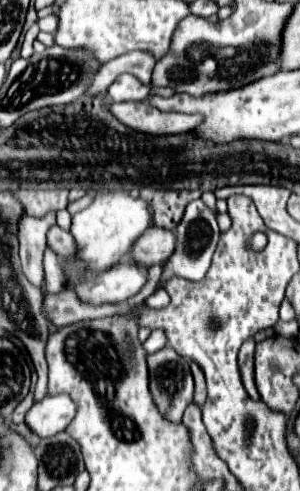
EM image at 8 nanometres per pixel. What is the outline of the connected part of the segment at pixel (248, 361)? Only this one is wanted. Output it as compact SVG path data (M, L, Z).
M254 337L246 339L246 343L242 343L240 353L238 353L238 365L240 365L240 373L242 373L242 383L248 391L248 395L252 399L260 399L256 385L254 385Z

